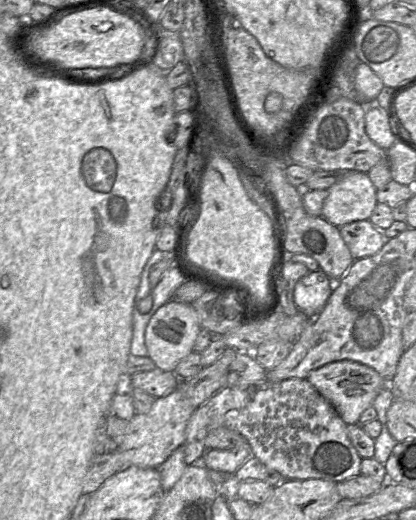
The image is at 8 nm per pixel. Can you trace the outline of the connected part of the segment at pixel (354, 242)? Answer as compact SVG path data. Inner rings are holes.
M370 220L355 221L340 227L341 236L354 259L369 257L379 252L389 240L385 231Z

